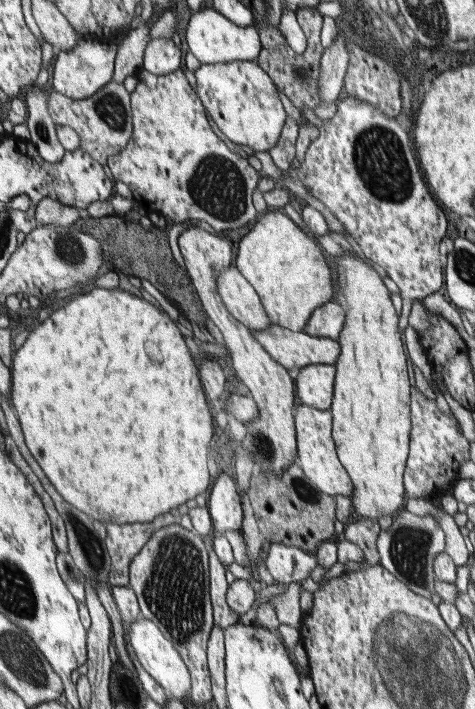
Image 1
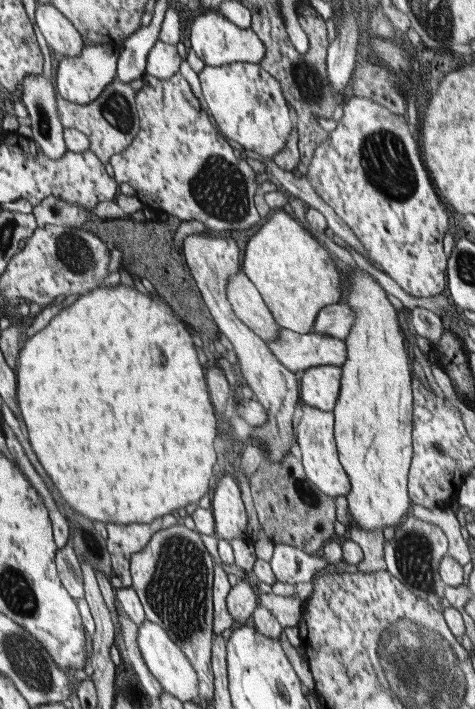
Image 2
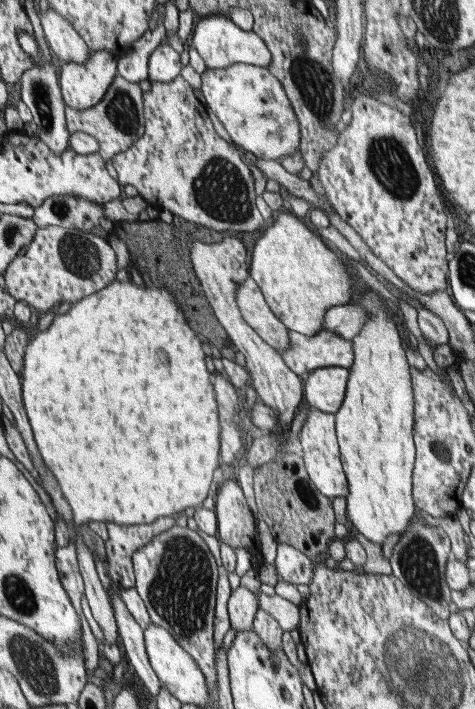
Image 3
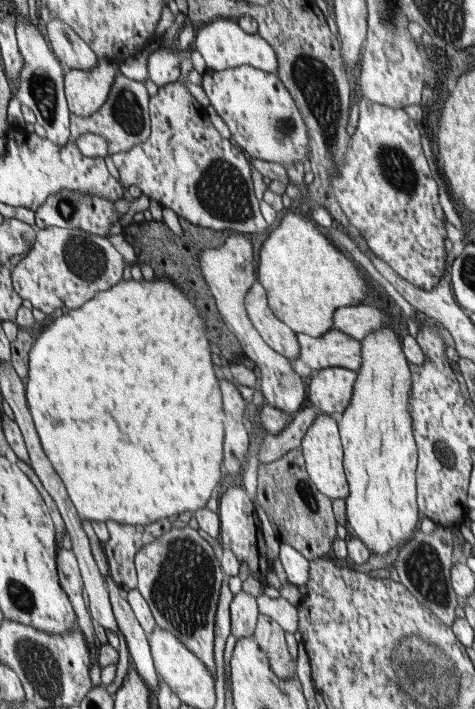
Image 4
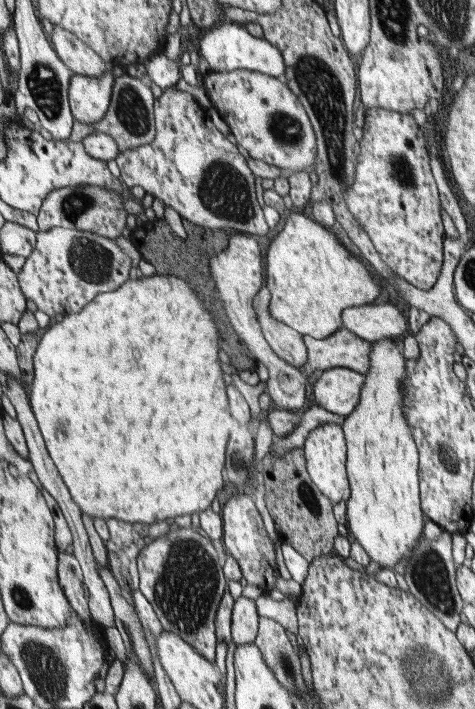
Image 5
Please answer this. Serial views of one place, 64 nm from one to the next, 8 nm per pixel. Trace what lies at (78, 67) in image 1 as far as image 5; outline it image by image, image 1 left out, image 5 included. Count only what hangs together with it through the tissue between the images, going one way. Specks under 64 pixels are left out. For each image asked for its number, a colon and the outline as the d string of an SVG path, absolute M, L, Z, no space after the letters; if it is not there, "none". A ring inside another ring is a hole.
2: M83 44L81 54L61 58L55 70L57 96L69 100L71 104L89 104L91 100L95 100L99 94L103 94L103 90L115 76L117 54L117 48L113 48L111 44Z
3: M89 50L89 58L85 62L67 62L59 72L59 94L63 104L73 110L89 110L103 94L107 94L109 86L115 80L115 56L109 50Z
4: M95 56L97 62L91 70L69 68L63 74L63 94L69 114L89 118L107 102L111 86L115 84L115 62Z
5: M107 68L101 76L85 76L85 74L71 74L67 100L71 118L79 124L95 124L107 112L113 92L113 74Z

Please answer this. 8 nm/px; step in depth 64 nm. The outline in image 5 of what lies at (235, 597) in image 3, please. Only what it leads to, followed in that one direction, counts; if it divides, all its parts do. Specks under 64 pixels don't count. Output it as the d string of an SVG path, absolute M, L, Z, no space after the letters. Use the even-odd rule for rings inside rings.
M239 596L231 606L231 640L235 646L253 644L257 634L257 606L255 600Z

